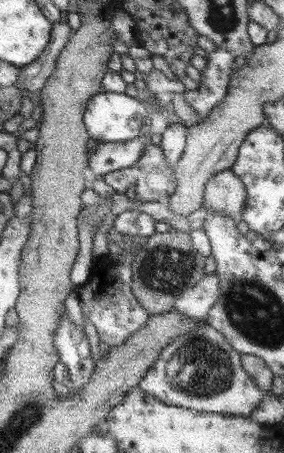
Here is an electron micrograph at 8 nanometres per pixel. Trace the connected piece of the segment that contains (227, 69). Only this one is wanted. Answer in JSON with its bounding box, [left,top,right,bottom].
[185,46,236,114]

